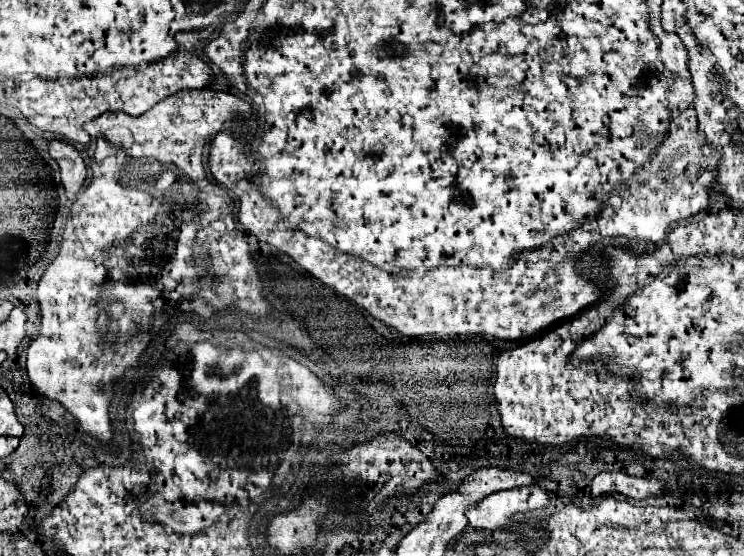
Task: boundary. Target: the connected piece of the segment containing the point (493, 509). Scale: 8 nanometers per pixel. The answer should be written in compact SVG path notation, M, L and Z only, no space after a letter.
M525 485L491 493L477 507L467 509L467 519L473 529L507 531L509 517L515 513L529 513L545 509L549 505L549 493L541 485Z

